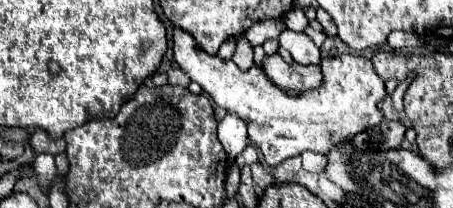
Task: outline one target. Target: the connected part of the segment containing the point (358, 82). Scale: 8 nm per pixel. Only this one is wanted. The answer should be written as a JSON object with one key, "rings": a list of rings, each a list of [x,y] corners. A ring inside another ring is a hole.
{"rings":[[[179,28],[173,30],[173,58],[193,82],[201,84],[219,108],[237,114],[245,122],[249,140],[263,152],[269,166],[277,166],[305,150],[325,154],[347,138],[379,126],[379,122],[385,120],[381,112],[381,102],[387,96],[385,80],[375,74],[372,62],[363,56],[343,54],[337,58],[323,58],[321,64],[331,64],[331,70],[323,70],[323,86],[299,96],[289,96],[279,90],[257,66],[243,72],[233,60],[209,56],[205,50],[199,50],[191,34]]]}

